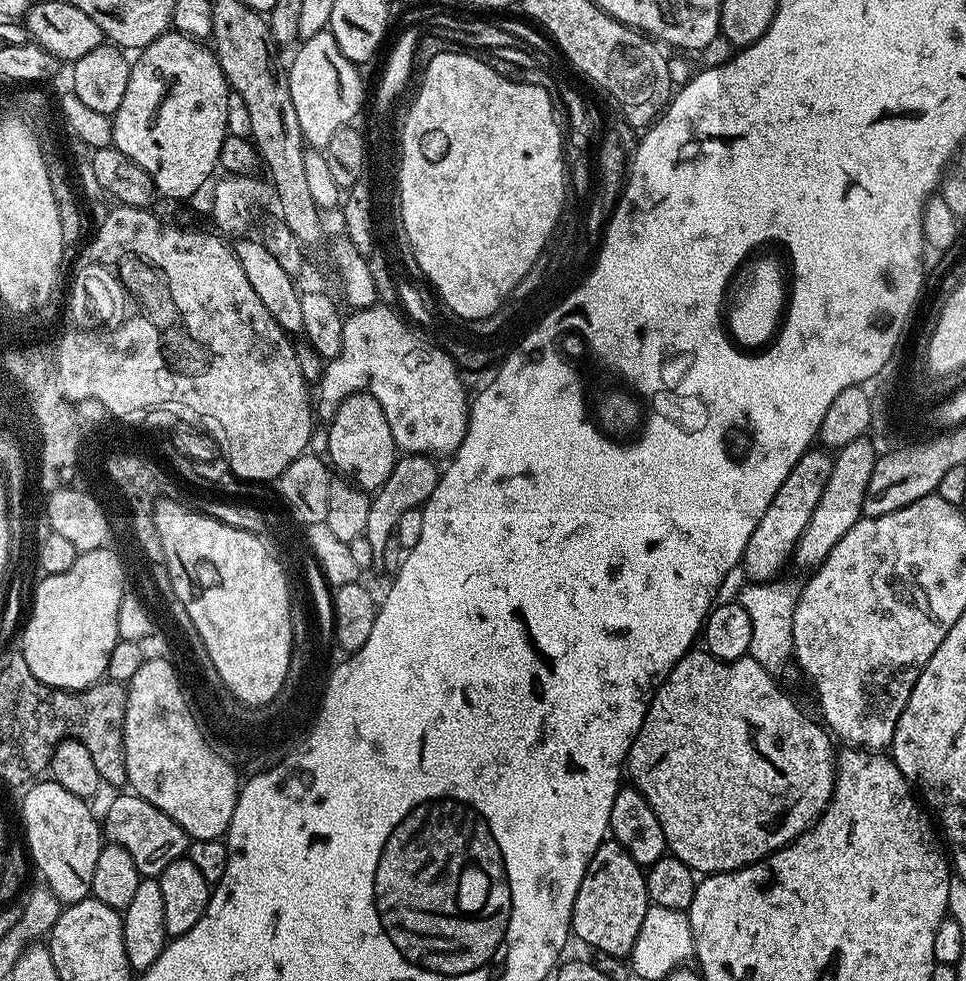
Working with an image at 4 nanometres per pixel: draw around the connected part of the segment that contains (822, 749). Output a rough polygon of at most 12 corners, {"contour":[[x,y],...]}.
{"contour":[[689,650],[626,772],[667,851],[737,872],[828,809],[838,752],[752,657]]}

